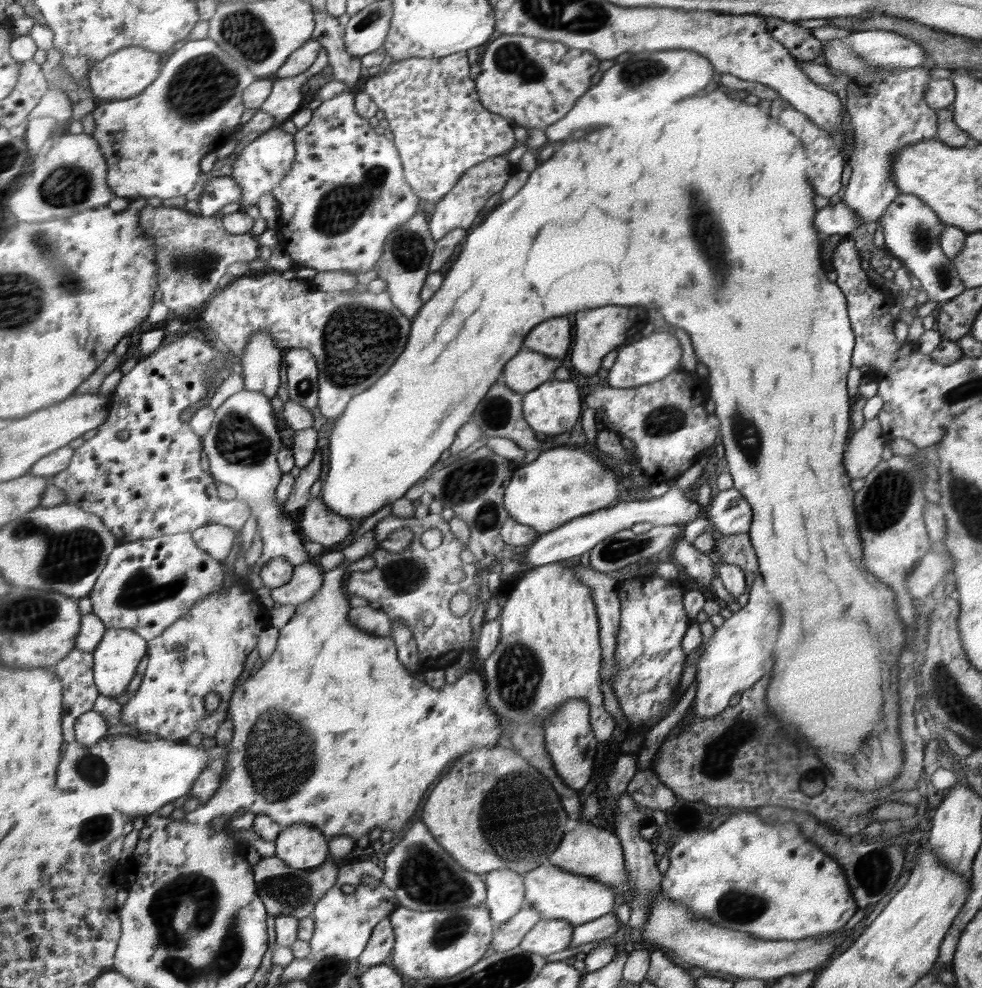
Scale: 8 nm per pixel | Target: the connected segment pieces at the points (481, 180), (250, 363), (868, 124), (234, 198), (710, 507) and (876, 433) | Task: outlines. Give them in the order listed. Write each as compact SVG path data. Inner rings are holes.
M501 154L500 156L488 158L463 173L455 188L436 204L436 212L434 212L429 222L433 239L438 242L444 235L448 235L451 230L457 228L468 229L472 226L472 222L478 218L478 213L486 205L488 199L496 192L501 192L504 185L510 180L511 175L516 172L514 167L516 166L510 163L508 155Z
M266 331L254 333L249 338L245 353L239 358L245 389L268 395L270 398L276 396L276 390L280 386L280 376L278 376L280 360L282 360L282 352L280 352L280 347L275 343L271 334Z
M922 66L898 70L876 67L868 75L850 77L846 86L846 110L854 130L855 148L848 160L851 177L842 202L859 216L862 225L878 221L890 202L901 193L893 177L894 155L903 146L936 136L937 112L924 101L924 90L930 82L930 72Z
M229 176L210 177L204 181L203 192L198 198L200 214L210 217L232 202L239 202L241 188L237 180Z
M734 487L713 495L706 506L710 526L727 535L749 534L752 515L750 504Z
M878 419L865 421L862 428L850 437L846 449L844 465L850 478L868 476L881 461L885 443Z

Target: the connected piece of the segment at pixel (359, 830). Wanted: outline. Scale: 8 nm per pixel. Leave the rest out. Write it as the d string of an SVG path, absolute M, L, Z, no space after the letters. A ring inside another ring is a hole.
M343 562L337 568L326 572L325 585L318 590L316 596L310 598L308 602L298 605L295 609L294 617L282 628L279 629L279 637L276 648L270 658L258 665L254 670L254 675L250 675L244 684L240 684L233 695L233 701L229 702L228 715L233 724L233 737L227 744L228 755L225 760L224 770L225 782L220 784L216 792L199 807L194 810L196 816L200 816L200 822L210 822L212 818L220 814L234 815L238 810L248 810L254 814L267 814L280 825L282 829L294 824L309 824L322 830L326 838L334 836L352 836L362 838L369 834L371 830L380 828L382 832L400 832L402 826L406 826L408 818L416 812L422 794L430 788L430 784L446 772L446 764L454 762L456 758L464 756L466 752L472 752L476 746L488 746L496 744L498 736L502 732L498 718L494 710L486 702L486 692L484 692L484 680L478 672L468 672L454 684L446 684L442 689L432 690L432 687L416 686L416 680L410 676L403 664L396 658L396 648L392 637L374 636L372 632L363 631L350 624L348 613L350 604L344 594L344 576L346 576L346 566L348 562Z

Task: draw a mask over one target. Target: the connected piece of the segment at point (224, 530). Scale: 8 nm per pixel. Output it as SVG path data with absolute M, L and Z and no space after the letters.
M214 523L197 528L191 534L198 548L223 563L233 548L236 531L223 524Z

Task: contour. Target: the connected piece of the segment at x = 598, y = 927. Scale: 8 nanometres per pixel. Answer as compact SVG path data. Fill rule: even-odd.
M614 912L606 913L600 918L590 920L590 922L579 924L573 930L572 944L570 944L569 949L572 950L572 948L582 946L582 944L588 944L588 942L610 938L622 927L624 926Z

